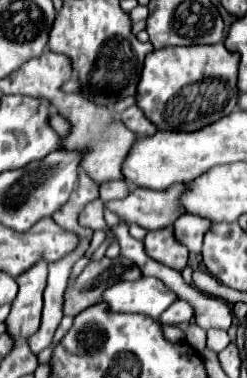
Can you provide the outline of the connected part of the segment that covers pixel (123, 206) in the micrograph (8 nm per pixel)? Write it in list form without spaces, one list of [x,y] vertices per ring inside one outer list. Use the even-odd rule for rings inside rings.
[[[175,185],[165,191],[135,187],[125,199],[109,201],[105,205],[129,225],[137,223],[149,231],[159,231],[167,225],[173,225],[173,221],[183,215],[181,197],[185,191],[185,185]]]

